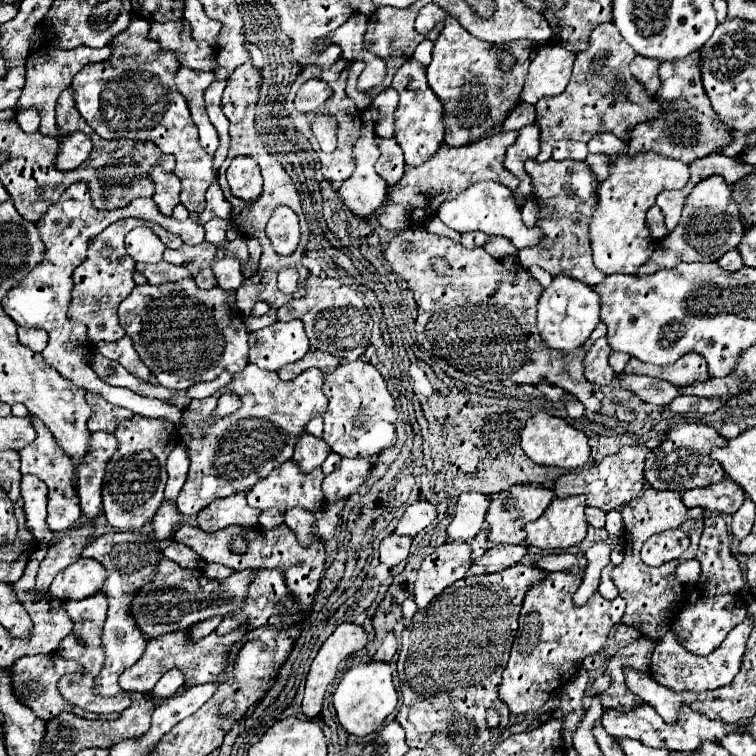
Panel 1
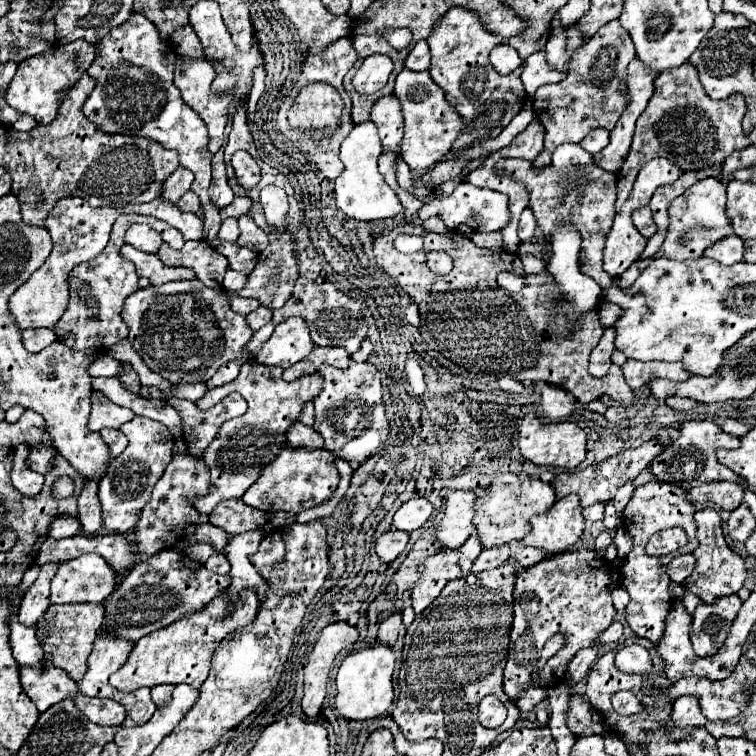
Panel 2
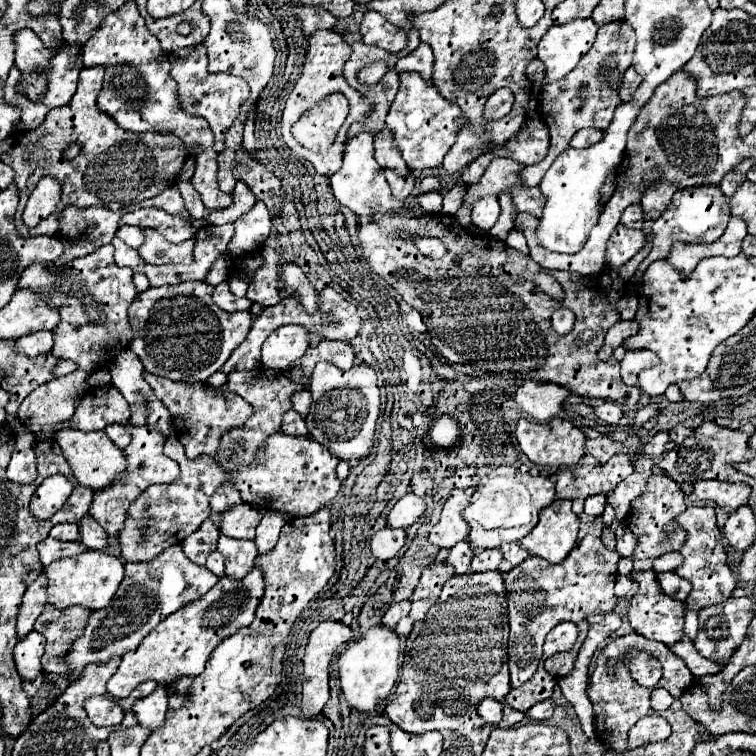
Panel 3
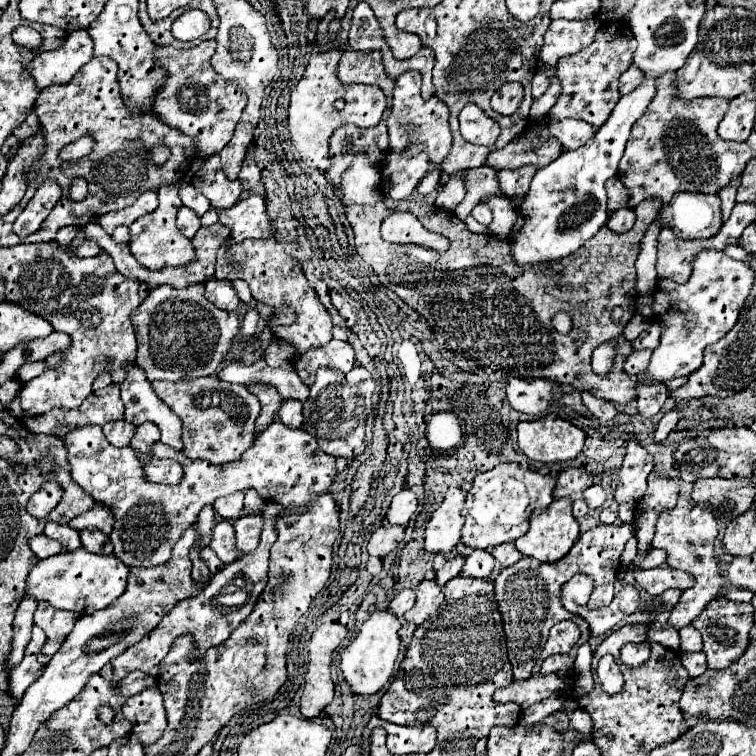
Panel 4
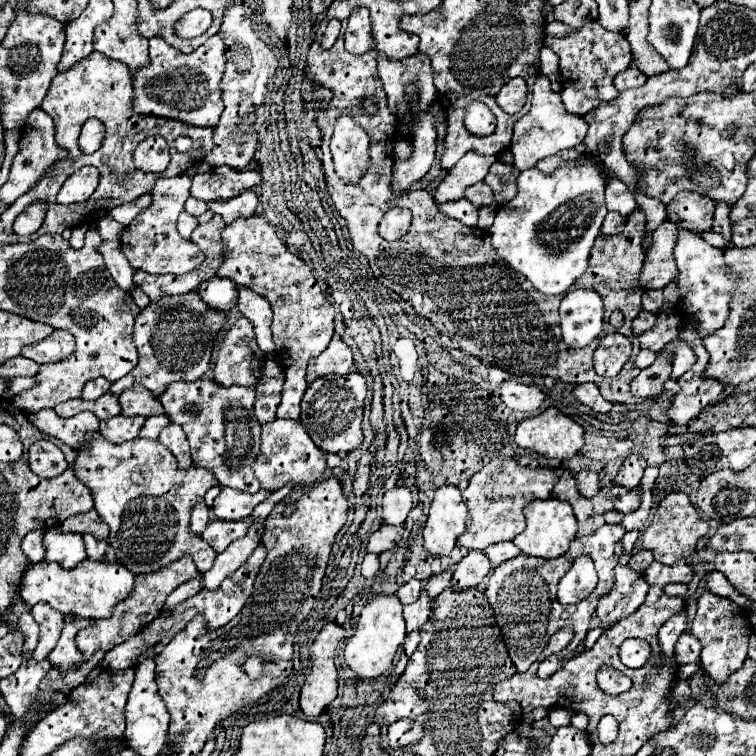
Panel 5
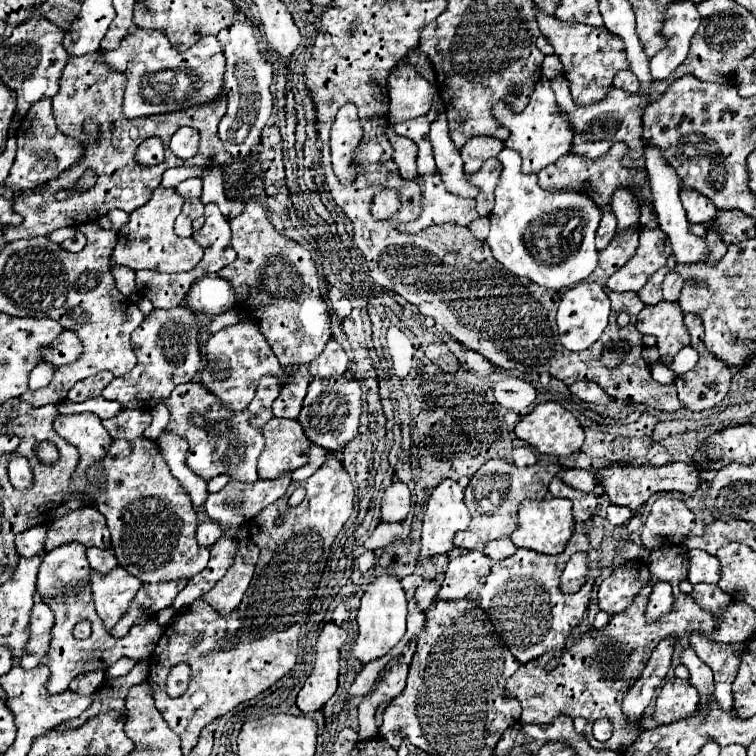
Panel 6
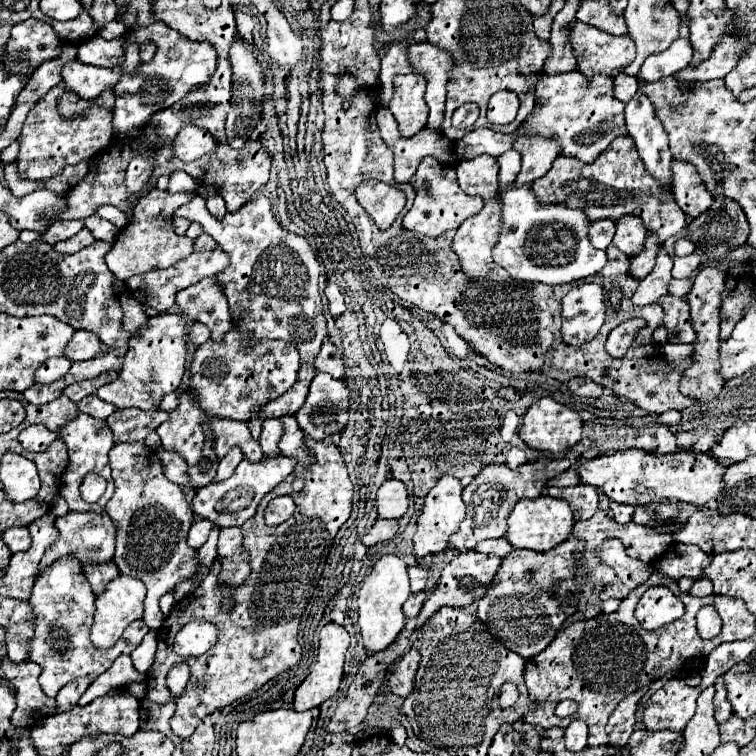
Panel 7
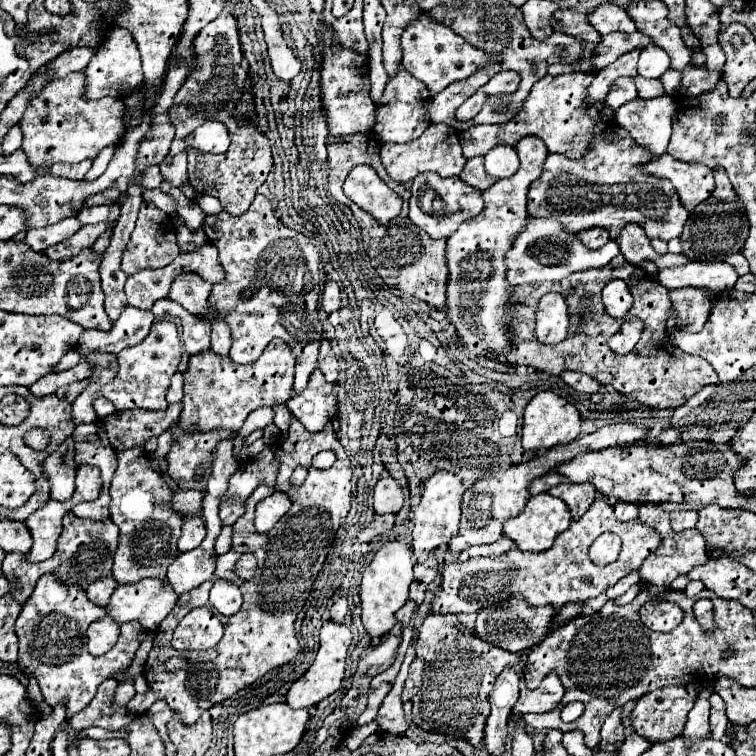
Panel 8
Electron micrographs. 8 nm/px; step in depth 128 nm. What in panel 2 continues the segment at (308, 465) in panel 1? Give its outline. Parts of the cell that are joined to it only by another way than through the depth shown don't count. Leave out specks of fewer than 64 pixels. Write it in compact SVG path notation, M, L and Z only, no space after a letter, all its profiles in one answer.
M296 422L288 430L288 446L306 448L306 450L320 450L320 448L324 448L324 438L320 438L320 434L314 428L304 426L302 422Z

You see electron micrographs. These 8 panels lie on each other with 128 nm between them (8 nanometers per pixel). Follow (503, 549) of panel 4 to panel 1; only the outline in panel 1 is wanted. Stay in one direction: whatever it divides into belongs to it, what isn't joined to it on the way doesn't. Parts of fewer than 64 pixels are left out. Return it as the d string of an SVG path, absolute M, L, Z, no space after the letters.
M546 554L536 558L538 568L544 572L572 572L574 576L584 576L588 560L584 554Z

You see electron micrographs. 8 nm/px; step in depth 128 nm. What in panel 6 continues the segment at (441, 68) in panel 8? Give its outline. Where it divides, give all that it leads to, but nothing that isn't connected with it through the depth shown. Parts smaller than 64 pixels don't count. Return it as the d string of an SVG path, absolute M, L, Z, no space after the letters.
M440 108L440 118L430 128L430 142L434 148L436 168L440 172L440 178L444 182L446 190L450 190L452 194L462 196L462 198L476 198L480 188L470 184L464 178L460 154L454 150L454 144L450 142L450 136L448 136L448 122L446 122L444 108Z

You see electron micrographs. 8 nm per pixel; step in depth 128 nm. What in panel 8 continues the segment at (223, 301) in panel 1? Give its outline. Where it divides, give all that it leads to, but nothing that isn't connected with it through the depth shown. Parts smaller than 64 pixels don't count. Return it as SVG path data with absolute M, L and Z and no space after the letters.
M160 320L152 324L150 334L136 346L120 352L120 372L110 384L88 384L88 388L76 398L72 404L74 422L94 422L92 400L103 396L110 400L118 410L126 408L144 408L144 410L165 410L168 408L166 392L170 386L170 378L176 374L176 368L182 358L182 344L179 340L176 322Z

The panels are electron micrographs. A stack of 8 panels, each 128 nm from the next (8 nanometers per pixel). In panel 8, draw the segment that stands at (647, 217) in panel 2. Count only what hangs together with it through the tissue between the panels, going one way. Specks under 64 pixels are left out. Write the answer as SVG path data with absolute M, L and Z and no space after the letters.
M590 228L590 230L582 230L578 238L584 240L584 246L588 246L590 250L598 250L610 240L610 232L606 228Z

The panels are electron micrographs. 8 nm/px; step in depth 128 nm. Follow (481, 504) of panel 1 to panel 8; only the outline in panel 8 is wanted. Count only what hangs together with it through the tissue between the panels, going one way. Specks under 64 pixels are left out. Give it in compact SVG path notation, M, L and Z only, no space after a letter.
M440 470L436 472L424 486L424 494L422 494L422 502L418 504L418 508L414 510L414 532L412 532L412 550L414 556L418 558L418 562L424 562L430 554L430 550L448 544L450 538L458 532L458 522L460 522L460 504L462 504L462 494L464 494L464 486L462 482L446 472Z

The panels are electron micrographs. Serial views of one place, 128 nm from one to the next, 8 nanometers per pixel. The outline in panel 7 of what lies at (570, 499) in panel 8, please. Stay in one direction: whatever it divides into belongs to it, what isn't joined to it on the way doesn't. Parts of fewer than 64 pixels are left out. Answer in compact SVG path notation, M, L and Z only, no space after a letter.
M588 484L572 488L548 488L548 494L552 498L566 500L574 512L574 520L588 520L598 510L598 490Z

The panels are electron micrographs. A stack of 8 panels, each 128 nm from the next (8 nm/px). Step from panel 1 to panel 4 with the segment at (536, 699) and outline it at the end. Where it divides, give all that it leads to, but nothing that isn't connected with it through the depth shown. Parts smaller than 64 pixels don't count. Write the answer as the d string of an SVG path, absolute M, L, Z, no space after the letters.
M600 524L598 528L592 528L592 530L584 532L578 538L578 542L572 546L572 550L560 562L542 564L542 562L536 562L534 558L522 558L520 562L512 564L510 568L502 568L502 572L494 580L494 590L496 590L496 600L498 600L498 606L500 606L500 612L502 612L502 620L504 620L508 658L510 658L510 664L512 664L512 670L514 670L514 680L530 678L532 668L534 668L536 660L540 658L540 652L546 644L550 628L556 622L562 622L562 620L576 622L582 636L568 654L548 656L542 664L542 674L548 674L548 672L568 674L568 672L572 672L577 650L584 642L588 642L590 630L588 630L588 624L580 616L568 612L562 606L560 588L572 576L586 574L594 580L594 590L590 594L588 608L608 606L614 598L614 580L616 580L616 574L620 572L620 554L624 550L626 540L632 534L634 534L632 524L620 524L620 526Z

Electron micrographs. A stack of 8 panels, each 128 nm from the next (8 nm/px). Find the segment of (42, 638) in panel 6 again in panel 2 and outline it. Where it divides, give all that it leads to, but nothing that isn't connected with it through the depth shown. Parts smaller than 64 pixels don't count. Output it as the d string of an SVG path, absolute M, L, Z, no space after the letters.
M60 604L50 606L46 610L46 622L52 626L52 634L48 634L48 642L44 642L44 654L54 666L62 666L74 682L84 678L88 670L88 656L92 652L92 644L96 634L104 622L104 606L102 604Z

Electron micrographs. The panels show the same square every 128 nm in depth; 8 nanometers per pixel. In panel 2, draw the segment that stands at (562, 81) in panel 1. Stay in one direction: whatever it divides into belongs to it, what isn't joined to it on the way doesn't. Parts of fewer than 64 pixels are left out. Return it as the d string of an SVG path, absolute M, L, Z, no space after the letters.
M540 50L536 54L532 54L526 62L524 62L524 72L522 72L522 84L526 88L528 98L534 96L534 92L544 86L544 84L556 84L562 82L566 78L566 72L560 72L556 68L552 68L546 62L546 52Z

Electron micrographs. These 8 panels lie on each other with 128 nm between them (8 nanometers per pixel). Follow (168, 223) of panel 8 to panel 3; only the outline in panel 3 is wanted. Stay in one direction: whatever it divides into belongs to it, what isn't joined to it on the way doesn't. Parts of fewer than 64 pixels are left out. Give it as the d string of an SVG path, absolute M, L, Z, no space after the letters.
M146 228L144 232L146 232L146 242L142 248L138 248L138 254L148 264L190 264L194 260L194 238L182 244L170 244L158 230Z

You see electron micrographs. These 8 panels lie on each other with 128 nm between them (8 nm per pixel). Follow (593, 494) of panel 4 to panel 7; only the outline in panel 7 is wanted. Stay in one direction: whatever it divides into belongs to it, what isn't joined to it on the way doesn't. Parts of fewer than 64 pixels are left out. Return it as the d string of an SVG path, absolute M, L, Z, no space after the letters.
M570 468L564 474L552 478L552 482L548 482L548 486L578 486L578 484L580 484L580 476L576 468Z

